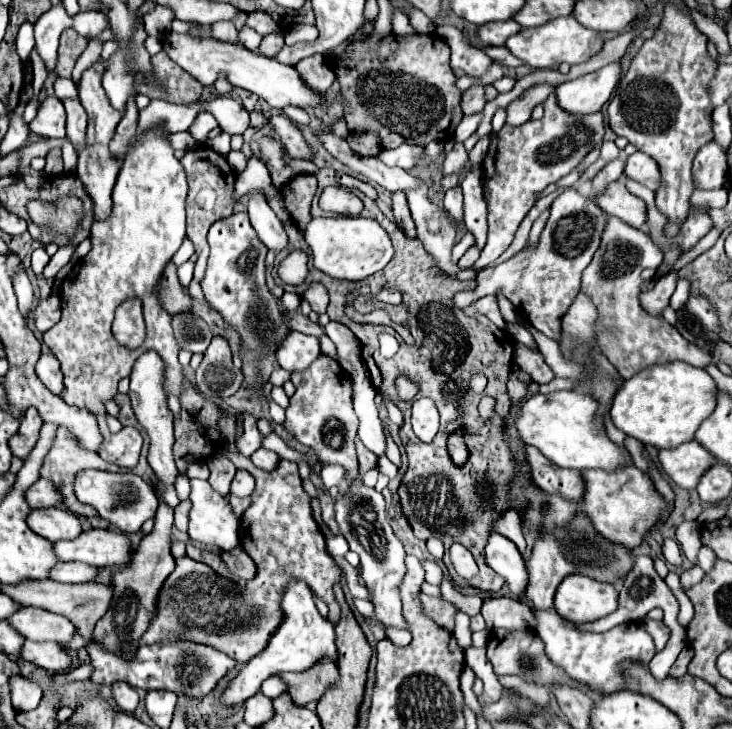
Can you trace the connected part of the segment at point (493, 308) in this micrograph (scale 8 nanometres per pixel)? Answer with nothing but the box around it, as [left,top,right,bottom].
[464,295,506,330]

